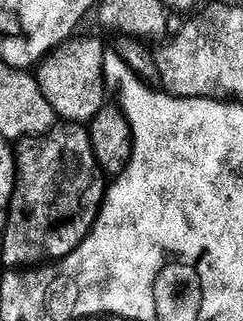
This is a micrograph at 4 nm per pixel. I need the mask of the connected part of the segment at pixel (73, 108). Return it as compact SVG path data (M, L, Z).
M73 37L43 58L36 71L38 86L57 118L71 124L86 125L106 104L103 79L105 51L106 47L98 41L88 47L86 40Z

